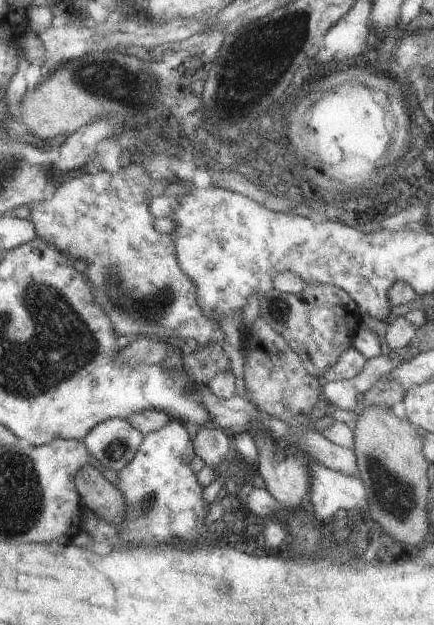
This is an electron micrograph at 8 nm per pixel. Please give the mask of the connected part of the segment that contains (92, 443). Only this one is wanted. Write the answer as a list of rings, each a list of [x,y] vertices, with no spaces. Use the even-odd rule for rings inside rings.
[[[111,417],[93,426],[81,441],[85,445],[86,452],[98,462],[101,472],[107,469],[117,472],[126,464],[129,464],[132,456],[137,452],[139,443],[142,441],[142,436],[125,419]]]

